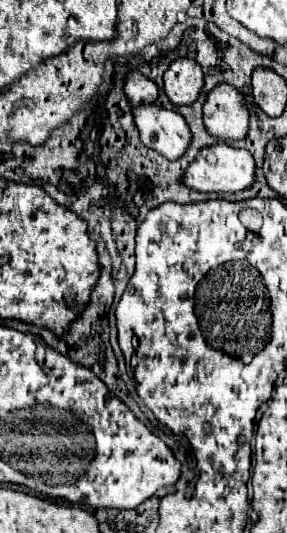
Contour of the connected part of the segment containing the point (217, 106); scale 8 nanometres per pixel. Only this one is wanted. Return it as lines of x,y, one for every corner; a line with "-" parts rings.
218,83
204,103
204,125
210,135
222,141
240,141
248,133
248,107
236,87

